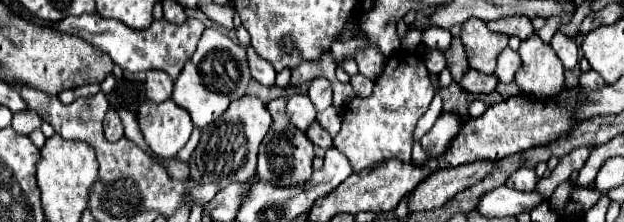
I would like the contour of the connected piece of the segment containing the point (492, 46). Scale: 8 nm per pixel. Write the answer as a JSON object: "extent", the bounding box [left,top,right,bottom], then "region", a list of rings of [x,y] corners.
{"extent":[461,19,507,73],"region":[[[471,19],[463,25],[461,41],[471,69],[481,73],[493,73],[499,53],[507,47],[507,35],[487,29],[481,19]]]}

